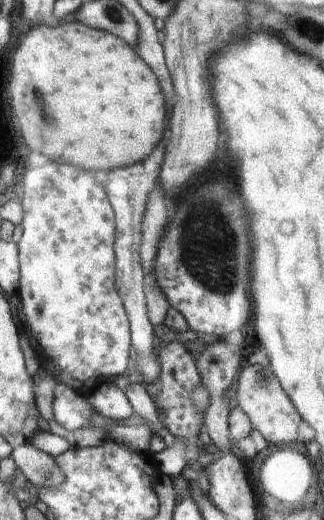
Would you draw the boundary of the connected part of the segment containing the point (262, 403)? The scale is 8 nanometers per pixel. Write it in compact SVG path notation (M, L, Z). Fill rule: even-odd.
M257 364L243 368L238 374L234 390L239 402L237 408L241 408L250 417L253 427L262 433L268 443L281 448L283 444L293 444L301 438L299 428L303 422L303 416L299 414L297 406L281 386L281 380L271 367L265 368Z

